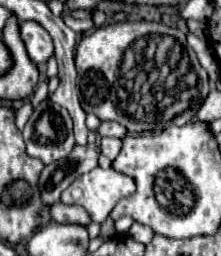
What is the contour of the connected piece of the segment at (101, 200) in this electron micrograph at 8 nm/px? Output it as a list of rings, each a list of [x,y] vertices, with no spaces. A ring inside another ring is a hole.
[[[92,169],[78,177],[64,193],[62,193],[62,203],[70,205],[80,205],[88,211],[90,219],[96,223],[102,223],[114,205],[128,197],[134,191],[134,181],[124,175],[110,169]]]

